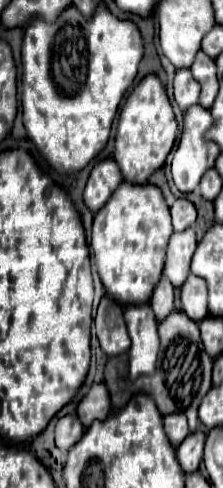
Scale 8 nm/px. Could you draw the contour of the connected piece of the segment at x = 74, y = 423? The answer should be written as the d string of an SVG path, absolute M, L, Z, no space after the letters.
M67 415L61 417L57 427L55 427L55 445L61 451L69 451L81 437L83 437L83 425L77 421L77 415Z

